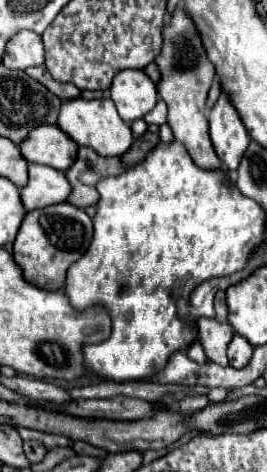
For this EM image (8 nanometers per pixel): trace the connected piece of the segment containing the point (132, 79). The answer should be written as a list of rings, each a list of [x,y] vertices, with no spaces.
[[[136,69],[116,73],[110,87],[110,97],[116,103],[118,115],[126,123],[142,119],[148,111],[154,109],[158,101],[156,85],[152,83],[152,79],[144,71]]]

